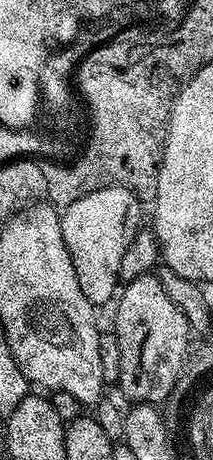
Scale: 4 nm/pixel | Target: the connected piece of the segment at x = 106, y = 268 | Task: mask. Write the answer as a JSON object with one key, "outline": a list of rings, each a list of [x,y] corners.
{"outline":[[[110,186],[89,192],[89,196],[81,196],[73,200],[73,204],[62,207],[61,236],[69,250],[81,291],[95,308],[101,308],[107,301],[110,303],[120,289],[121,260],[129,244],[133,244],[133,236],[141,229],[139,202],[140,195],[129,188]]]}

